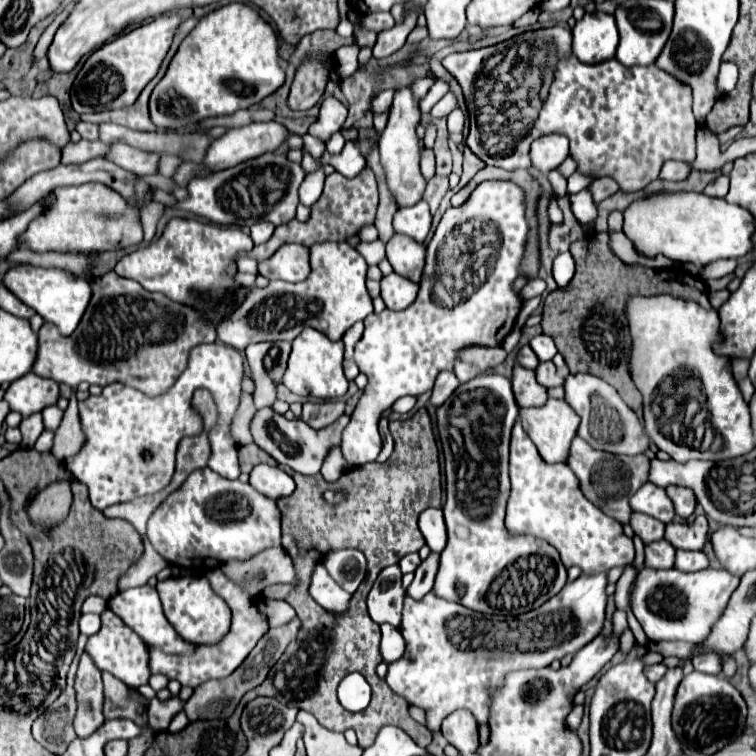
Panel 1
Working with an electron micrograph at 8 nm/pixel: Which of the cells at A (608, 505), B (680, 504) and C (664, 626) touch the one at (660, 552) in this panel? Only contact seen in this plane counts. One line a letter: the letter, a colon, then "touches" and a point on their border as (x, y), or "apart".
A: apart
B: apart
C: touches (659, 569)

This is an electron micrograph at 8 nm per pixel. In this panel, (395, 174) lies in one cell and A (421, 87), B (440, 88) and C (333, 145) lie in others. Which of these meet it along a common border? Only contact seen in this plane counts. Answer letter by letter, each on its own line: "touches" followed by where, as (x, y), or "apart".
A: touches (413, 93)
B: touches (419, 108)
C: apart

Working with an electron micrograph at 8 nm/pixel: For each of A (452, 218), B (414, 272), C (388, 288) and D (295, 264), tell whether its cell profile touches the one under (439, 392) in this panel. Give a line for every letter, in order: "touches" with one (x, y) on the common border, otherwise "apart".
A: touches (438, 375)
B: apart
C: apart
D: apart

